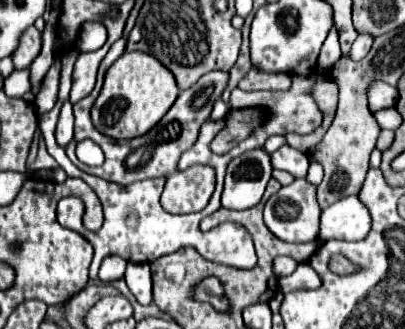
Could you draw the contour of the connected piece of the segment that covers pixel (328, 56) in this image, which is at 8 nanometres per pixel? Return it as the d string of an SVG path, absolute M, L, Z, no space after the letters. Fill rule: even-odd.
M333 24L323 46L321 47L317 68L319 72L330 70L330 68L341 57L339 35L335 24Z

